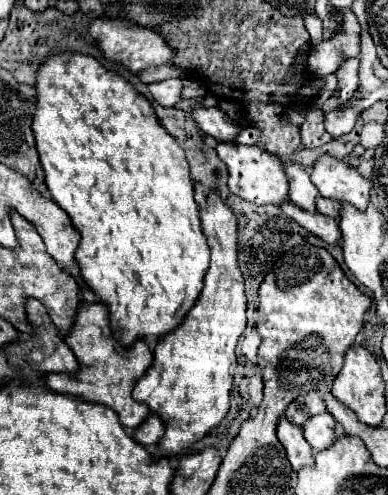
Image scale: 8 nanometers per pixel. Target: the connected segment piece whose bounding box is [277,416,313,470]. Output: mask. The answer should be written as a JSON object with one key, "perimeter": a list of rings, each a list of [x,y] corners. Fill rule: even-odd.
{"perimeter":[[[281,416],[279,424],[277,424],[277,438],[283,444],[293,470],[313,464],[313,450],[309,448],[307,440],[303,438],[301,428],[295,426],[293,422],[289,422],[285,416]]]}

